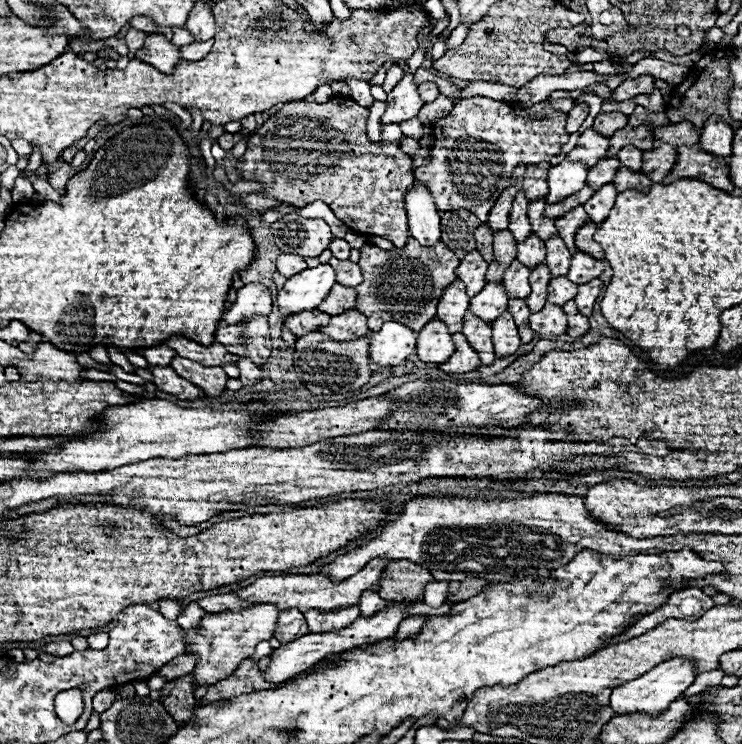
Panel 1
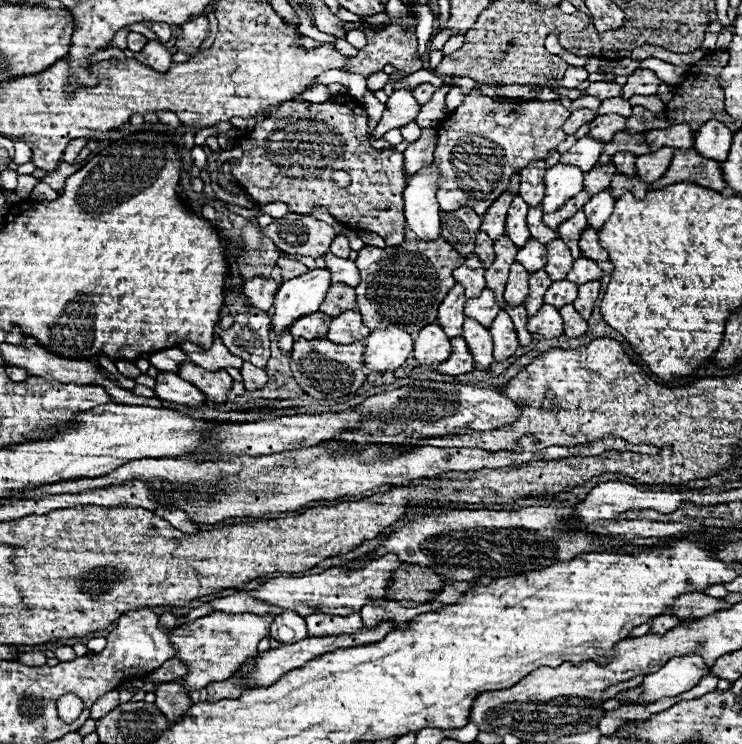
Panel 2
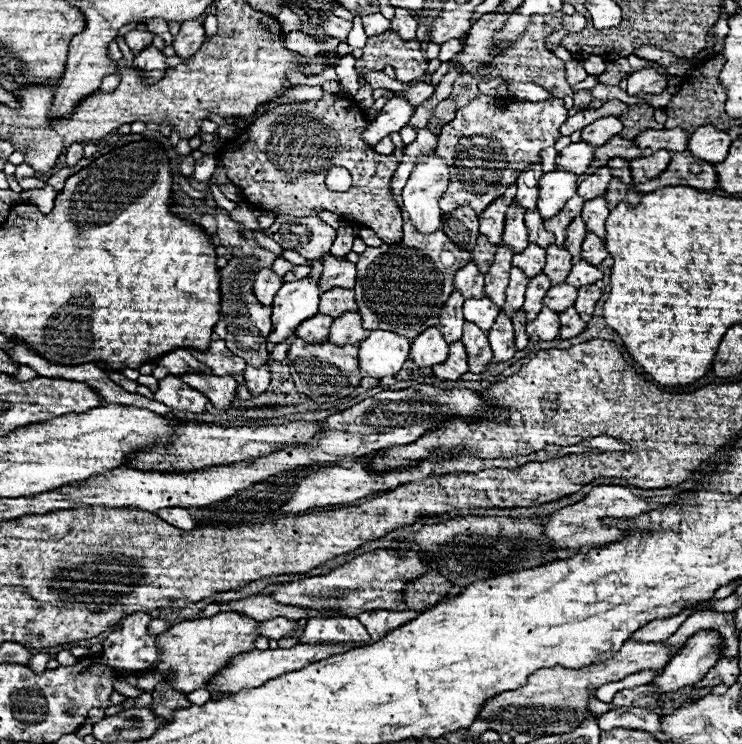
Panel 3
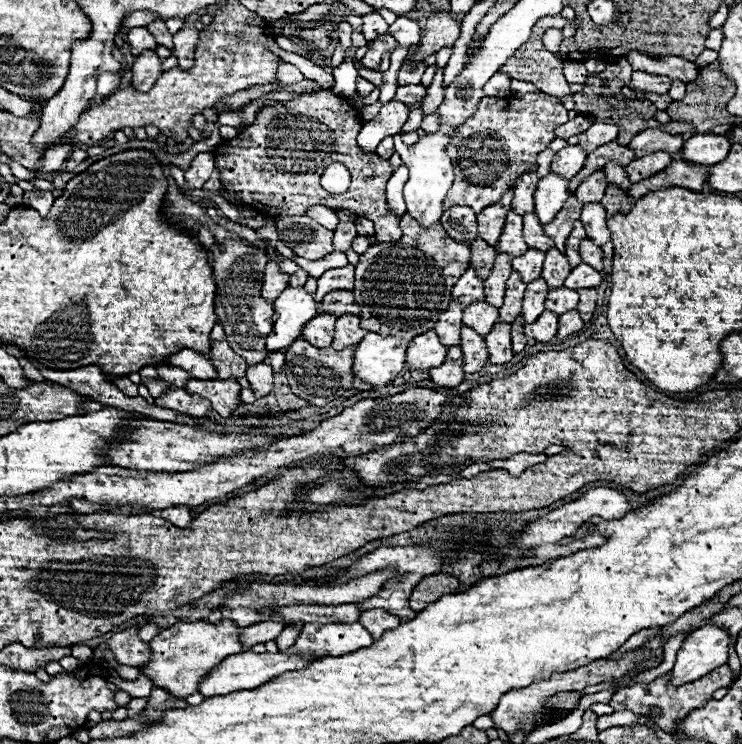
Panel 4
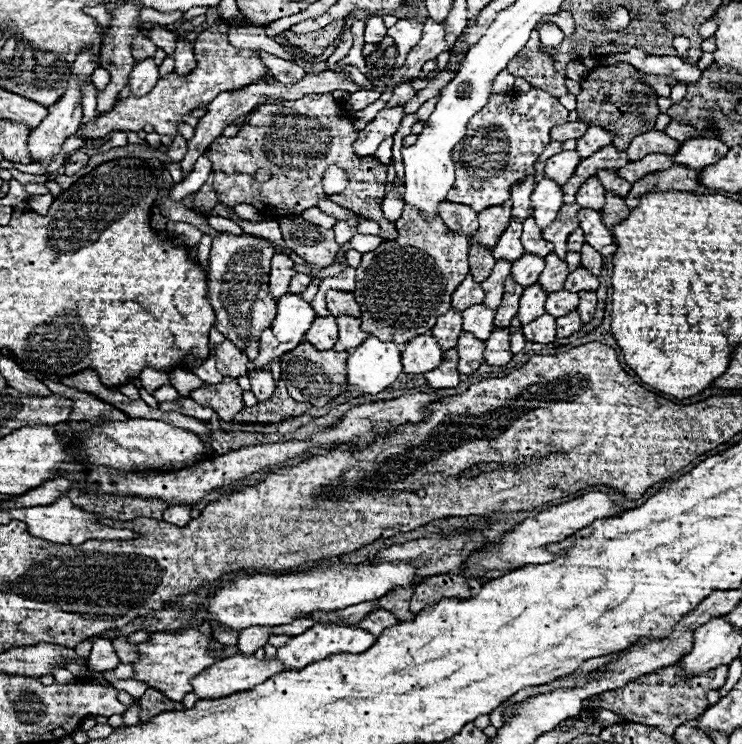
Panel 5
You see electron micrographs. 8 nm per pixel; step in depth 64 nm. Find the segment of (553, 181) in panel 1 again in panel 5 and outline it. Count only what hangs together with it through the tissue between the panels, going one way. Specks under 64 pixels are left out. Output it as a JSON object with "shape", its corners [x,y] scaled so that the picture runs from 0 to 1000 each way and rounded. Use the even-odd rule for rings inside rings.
{"shape":[[[730,242],[717,258],[717,282],[725,306],[736,306],[747,298],[752,282],[757,280],[757,253],[744,242]]]}

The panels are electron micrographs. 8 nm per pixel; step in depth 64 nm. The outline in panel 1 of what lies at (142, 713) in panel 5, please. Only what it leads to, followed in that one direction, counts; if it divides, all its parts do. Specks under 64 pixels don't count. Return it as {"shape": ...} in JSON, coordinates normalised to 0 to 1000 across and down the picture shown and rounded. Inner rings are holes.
{"shape":[[[259,906],[243,909],[237,914],[224,917],[216,925],[218,935],[213,938],[216,946],[224,952],[224,957],[243,973],[248,968],[256,968],[261,962],[264,941],[261,941],[261,919],[259,919]]]}

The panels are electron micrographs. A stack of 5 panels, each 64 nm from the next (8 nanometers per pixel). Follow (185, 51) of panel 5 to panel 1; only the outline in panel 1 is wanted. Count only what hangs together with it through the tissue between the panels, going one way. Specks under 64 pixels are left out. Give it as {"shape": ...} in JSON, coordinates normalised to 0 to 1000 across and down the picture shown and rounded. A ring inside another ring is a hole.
{"shape":[[[267,5],[253,22],[251,40],[261,48],[261,56],[275,56],[288,48],[288,22],[280,5]]]}

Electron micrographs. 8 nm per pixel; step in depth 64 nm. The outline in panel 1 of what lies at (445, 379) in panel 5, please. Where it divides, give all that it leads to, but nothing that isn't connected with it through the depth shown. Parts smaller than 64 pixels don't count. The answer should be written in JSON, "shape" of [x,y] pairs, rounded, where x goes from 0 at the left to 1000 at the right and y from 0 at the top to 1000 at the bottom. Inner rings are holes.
{"shape":[[[612,449],[609,457],[612,457],[615,470],[606,478],[606,484],[601,484],[598,489],[593,489],[590,495],[598,497],[601,503],[625,503],[625,500],[642,497],[647,492],[647,484],[644,484],[644,476],[628,460],[625,449]]]}

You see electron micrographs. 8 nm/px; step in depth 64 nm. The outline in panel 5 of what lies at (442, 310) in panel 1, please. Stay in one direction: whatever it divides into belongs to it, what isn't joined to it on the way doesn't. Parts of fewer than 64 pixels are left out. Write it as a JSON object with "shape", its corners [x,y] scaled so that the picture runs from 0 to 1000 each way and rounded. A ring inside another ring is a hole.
{"shape":[[[604,417],[601,422],[590,425],[585,441],[580,444],[580,449],[590,457],[590,465],[596,470],[612,468],[620,446],[623,446],[623,425],[612,417]]]}

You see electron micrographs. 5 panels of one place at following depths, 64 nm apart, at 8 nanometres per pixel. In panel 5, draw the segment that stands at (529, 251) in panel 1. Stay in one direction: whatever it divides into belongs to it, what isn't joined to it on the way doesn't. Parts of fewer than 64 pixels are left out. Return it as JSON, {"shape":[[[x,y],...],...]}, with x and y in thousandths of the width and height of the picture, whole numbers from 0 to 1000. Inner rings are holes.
{"shape":[[[704,344],[701,349],[690,352],[690,374],[695,376],[695,382],[701,382],[704,387],[712,387],[714,382],[725,379],[725,371],[733,360],[733,349],[728,344]]]}

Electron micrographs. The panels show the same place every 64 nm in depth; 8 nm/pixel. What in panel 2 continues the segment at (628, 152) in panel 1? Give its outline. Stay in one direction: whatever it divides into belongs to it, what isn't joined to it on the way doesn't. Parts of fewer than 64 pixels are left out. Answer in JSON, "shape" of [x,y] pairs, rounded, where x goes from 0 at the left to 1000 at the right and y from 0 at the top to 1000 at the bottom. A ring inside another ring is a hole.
{"shape":[[[838,204],[830,207],[830,210],[825,210],[830,231],[833,234],[844,234],[844,237],[854,237],[854,215],[857,215],[857,210],[838,207]]]}

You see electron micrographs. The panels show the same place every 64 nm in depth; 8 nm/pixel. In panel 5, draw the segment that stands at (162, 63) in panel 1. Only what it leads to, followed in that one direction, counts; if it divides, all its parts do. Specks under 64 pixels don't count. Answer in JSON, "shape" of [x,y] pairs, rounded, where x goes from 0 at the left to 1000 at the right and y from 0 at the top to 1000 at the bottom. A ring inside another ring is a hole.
{"shape":[[[191,81],[181,89],[178,99],[175,99],[175,124],[181,129],[191,129],[197,124],[202,124],[202,118],[208,118],[208,113],[213,110],[213,89],[208,86],[208,81]]]}

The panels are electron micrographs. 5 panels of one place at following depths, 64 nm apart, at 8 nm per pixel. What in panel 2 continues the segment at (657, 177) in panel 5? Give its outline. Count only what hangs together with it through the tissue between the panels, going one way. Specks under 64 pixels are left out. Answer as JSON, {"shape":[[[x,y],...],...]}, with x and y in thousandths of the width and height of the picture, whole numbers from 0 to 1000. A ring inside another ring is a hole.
{"shape":[[[933,199],[908,202],[903,226],[889,242],[873,247],[873,255],[889,255],[895,250],[914,247],[914,245],[930,245],[965,258],[973,258],[978,253],[978,245],[973,242],[973,231],[970,231],[970,218],[949,212]]]}

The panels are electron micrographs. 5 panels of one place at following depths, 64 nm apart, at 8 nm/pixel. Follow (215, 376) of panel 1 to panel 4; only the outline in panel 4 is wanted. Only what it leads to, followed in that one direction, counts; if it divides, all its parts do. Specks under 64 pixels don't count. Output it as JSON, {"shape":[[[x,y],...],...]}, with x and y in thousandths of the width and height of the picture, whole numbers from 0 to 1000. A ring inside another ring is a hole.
{"shape":[[[313,508],[307,511],[256,511],[251,524],[261,532],[283,538],[286,548],[299,559],[310,562],[313,554],[323,546],[323,516]]]}

